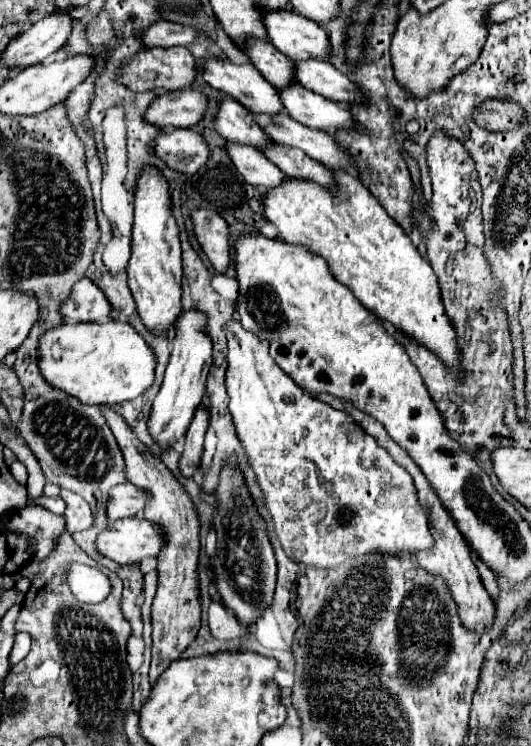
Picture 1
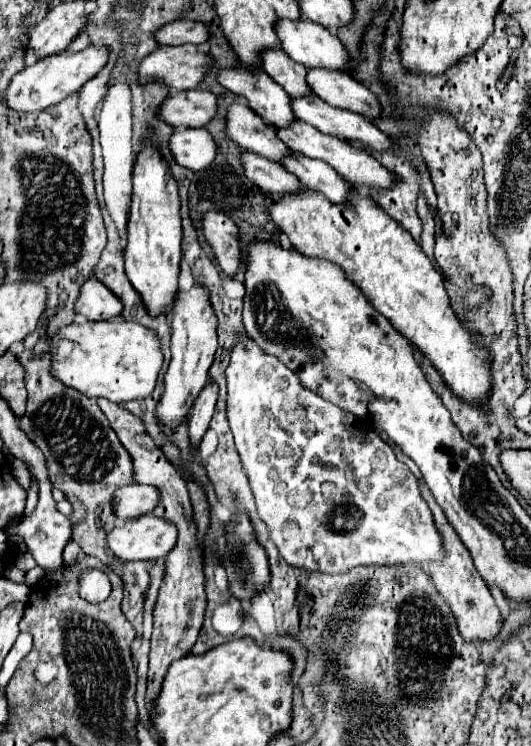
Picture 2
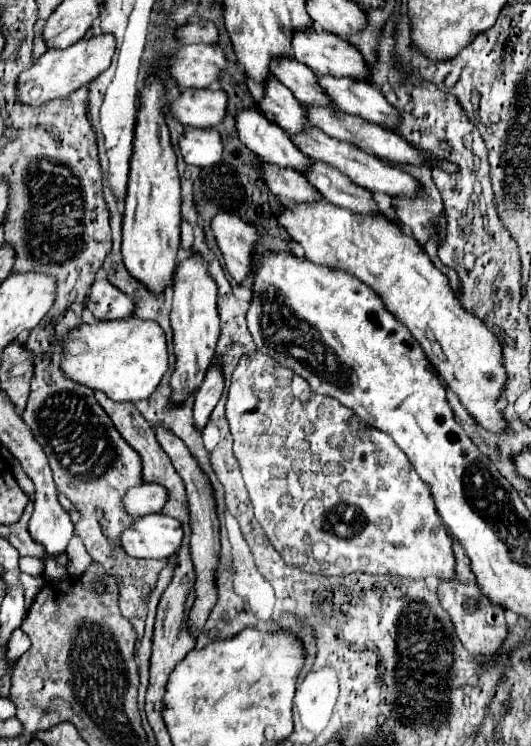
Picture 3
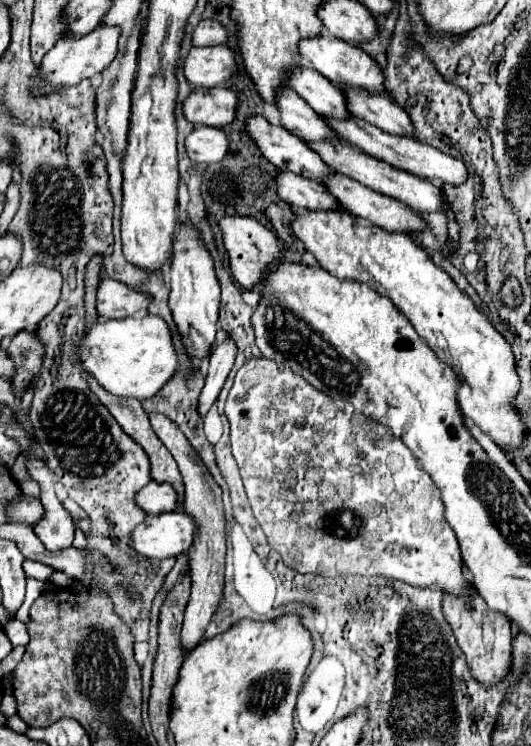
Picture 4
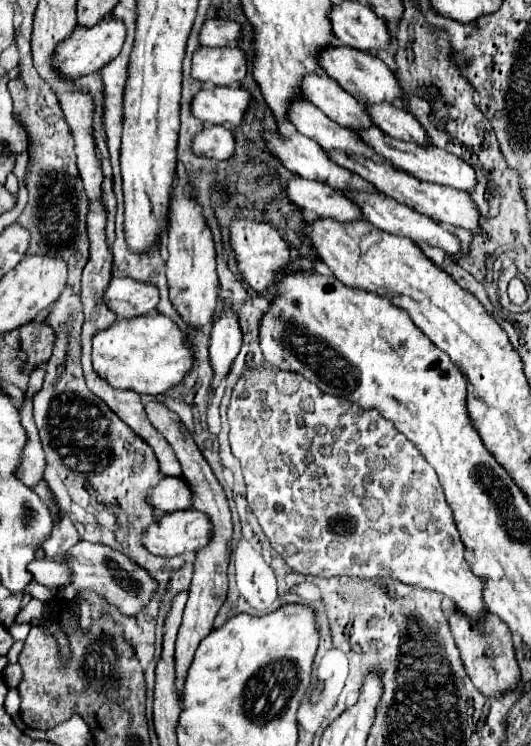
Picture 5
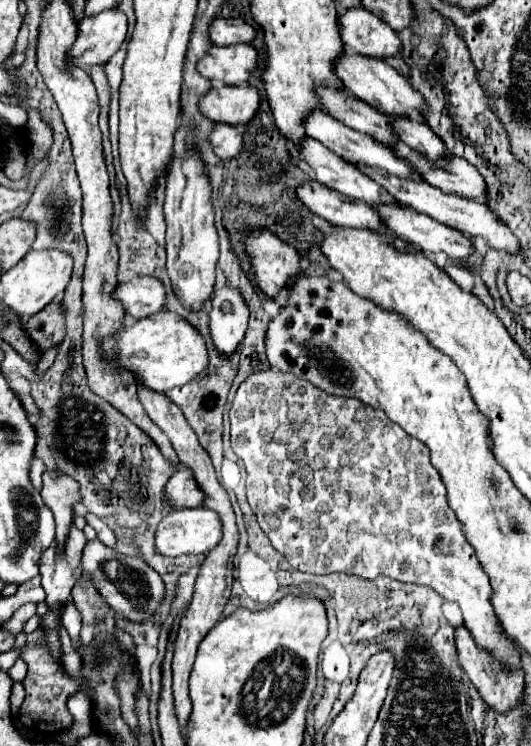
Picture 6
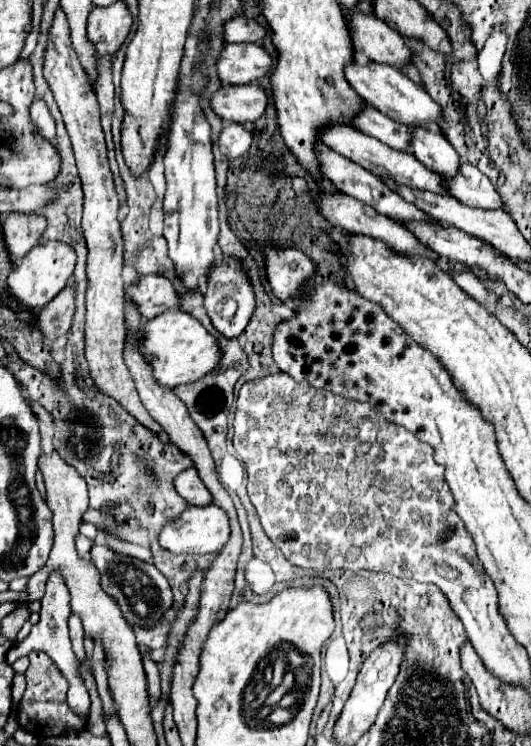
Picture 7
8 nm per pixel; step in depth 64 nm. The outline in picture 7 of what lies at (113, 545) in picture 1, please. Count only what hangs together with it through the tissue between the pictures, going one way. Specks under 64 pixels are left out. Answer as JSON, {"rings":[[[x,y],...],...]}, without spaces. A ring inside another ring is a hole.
{"rings":[[[216,504],[204,508],[192,506],[186,512],[182,512],[174,522],[162,528],[160,546],[174,554],[208,554],[220,552],[226,546],[228,538],[230,538],[230,518],[222,508],[218,508]]]}

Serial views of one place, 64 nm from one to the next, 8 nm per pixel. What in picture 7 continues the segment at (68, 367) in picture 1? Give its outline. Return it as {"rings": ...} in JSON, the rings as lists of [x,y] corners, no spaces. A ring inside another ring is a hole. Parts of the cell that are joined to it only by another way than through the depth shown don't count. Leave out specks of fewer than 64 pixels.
{"rings":[[[168,310],[164,316],[156,316],[148,322],[142,324],[144,332],[144,342],[142,342],[142,352],[146,356],[156,360],[152,362],[154,366],[154,376],[160,384],[164,386],[178,386],[178,384],[190,384],[200,378],[204,378],[208,372],[212,372],[220,360],[222,352],[216,342],[216,338],[196,320],[192,314],[184,310]]]}

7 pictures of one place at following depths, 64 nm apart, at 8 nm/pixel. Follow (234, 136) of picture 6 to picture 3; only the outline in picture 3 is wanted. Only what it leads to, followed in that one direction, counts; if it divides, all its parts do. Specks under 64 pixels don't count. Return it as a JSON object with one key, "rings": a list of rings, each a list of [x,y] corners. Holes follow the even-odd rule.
{"rings":[[[186,126],[184,138],[180,140],[180,152],[186,164],[212,166],[220,162],[224,144],[214,128],[192,128]]]}

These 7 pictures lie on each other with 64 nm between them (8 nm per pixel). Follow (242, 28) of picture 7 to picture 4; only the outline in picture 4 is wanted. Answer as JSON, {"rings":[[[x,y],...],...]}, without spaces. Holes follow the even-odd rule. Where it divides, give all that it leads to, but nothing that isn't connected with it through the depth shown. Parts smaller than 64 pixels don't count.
{"rings":[[[202,20],[192,32],[194,46],[218,46],[226,44],[226,40],[228,40],[228,30],[224,24],[216,20]]]}

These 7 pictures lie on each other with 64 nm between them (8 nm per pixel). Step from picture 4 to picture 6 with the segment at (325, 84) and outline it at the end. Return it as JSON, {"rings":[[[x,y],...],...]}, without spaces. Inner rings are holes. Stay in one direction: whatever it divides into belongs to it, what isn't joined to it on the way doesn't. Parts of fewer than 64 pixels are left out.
{"rings":[[[318,88],[316,92],[330,116],[342,124],[348,124],[350,128],[356,128],[358,132],[368,134],[382,144],[396,144],[400,140],[392,126],[392,120],[388,120],[388,116],[382,112],[376,112],[376,108],[364,104],[362,100],[356,100],[346,92],[336,92],[330,88]]]}

